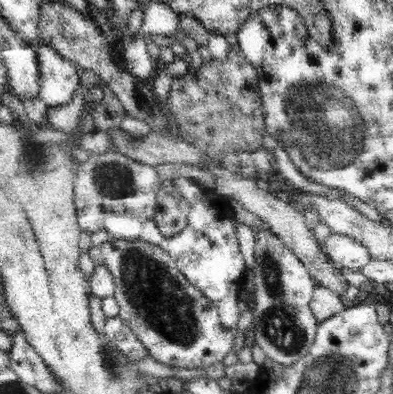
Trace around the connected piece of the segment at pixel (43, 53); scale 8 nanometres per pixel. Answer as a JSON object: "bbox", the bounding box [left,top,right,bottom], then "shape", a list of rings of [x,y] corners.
{"bbox":[37,45,81,106],"shape":[[[48,45],[37,49],[39,97],[47,106],[65,105],[81,85],[81,71]]]}

